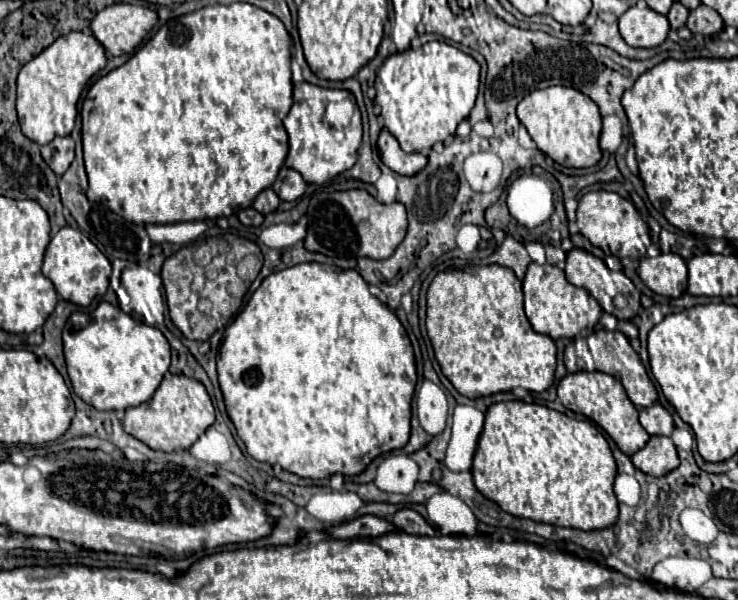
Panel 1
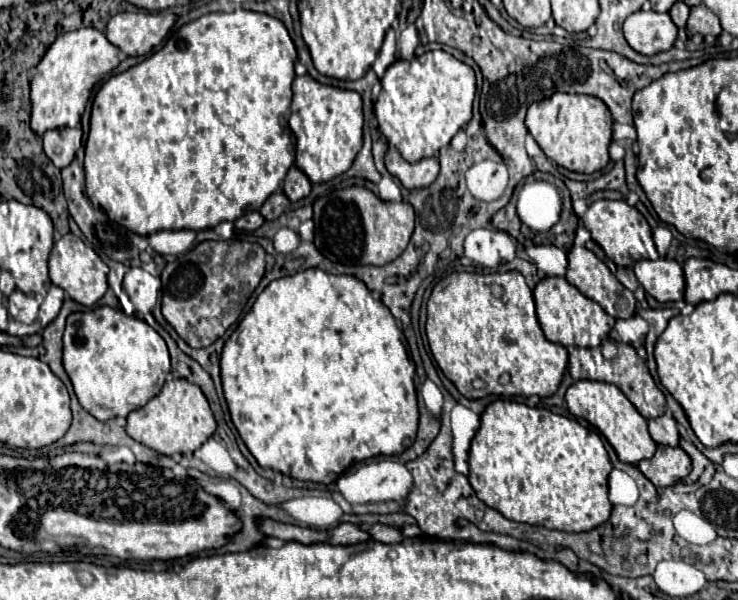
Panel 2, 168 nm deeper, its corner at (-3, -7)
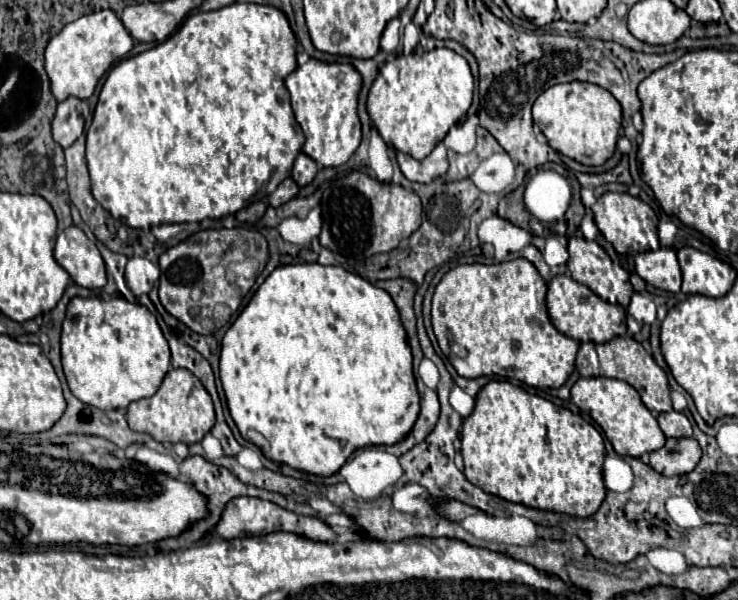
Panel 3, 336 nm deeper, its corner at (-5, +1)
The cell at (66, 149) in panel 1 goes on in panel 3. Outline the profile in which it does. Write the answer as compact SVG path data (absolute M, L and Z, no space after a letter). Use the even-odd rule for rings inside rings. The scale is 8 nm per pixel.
M69 97L67 101L59 103L55 117L51 121L53 141L59 143L63 149L71 147L77 141L77 137L83 135L87 115L89 115L89 107L81 99Z

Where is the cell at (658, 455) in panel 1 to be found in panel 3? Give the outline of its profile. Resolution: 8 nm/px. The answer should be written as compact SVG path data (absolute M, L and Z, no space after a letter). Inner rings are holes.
M667 439L667 443L649 453L649 465L661 475L685 475L695 469L701 459L701 447L695 439Z

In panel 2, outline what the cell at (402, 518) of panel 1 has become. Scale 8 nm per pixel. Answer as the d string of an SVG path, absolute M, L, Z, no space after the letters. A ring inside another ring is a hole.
M377 523L377 525L369 527L367 531L369 531L371 539L375 539L375 541L379 541L379 543L401 543L401 541L403 541L401 531L395 529L395 527L389 527L389 525L379 525L379 523Z

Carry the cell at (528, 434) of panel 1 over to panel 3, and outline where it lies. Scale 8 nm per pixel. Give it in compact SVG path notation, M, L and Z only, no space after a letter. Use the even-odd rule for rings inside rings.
M489 381L479 391L473 413L463 419L461 455L465 459L465 477L473 485L481 487L485 493L525 507L591 517L607 495L603 483L605 441L601 433L581 415L573 415L569 409L557 407L539 395L531 395L509 381Z

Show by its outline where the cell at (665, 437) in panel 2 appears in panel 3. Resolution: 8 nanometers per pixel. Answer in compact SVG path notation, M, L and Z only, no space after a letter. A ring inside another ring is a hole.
M677 411L659 413L657 423L659 423L661 431L665 433L665 437L675 437L675 439L691 437L691 423L683 413L677 413Z

